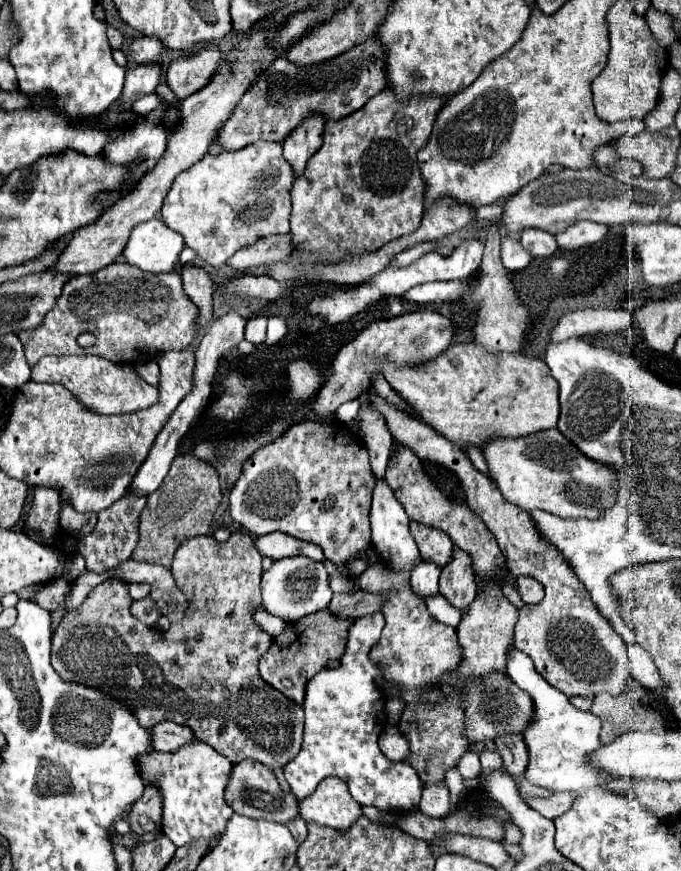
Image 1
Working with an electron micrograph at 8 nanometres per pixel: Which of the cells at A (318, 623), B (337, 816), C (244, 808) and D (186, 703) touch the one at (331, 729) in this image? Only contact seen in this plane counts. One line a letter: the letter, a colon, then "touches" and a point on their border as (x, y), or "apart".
A: touches (308, 681)
B: touches (344, 784)
C: touches (295, 795)
D: touches (302, 737)

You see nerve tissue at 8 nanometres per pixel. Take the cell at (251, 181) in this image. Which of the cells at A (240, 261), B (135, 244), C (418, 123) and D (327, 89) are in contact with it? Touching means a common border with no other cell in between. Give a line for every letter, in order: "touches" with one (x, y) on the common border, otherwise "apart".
A: touches (256, 241)
B: touches (172, 230)
C: touches (290, 206)
D: touches (252, 143)

